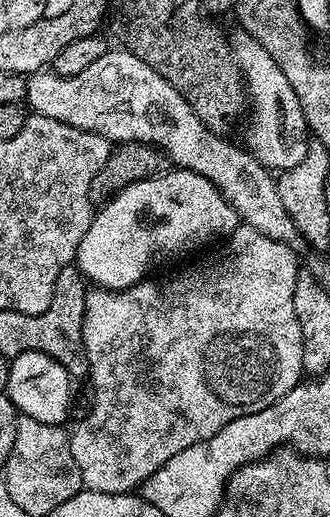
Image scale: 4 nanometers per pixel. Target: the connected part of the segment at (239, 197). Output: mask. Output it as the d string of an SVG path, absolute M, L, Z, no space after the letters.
M115 48L108 49L108 51L103 54L101 58L97 58L97 61L93 62L88 69L81 70L80 74L59 76L53 70L40 70L36 73L32 73L26 79L27 94L25 100L28 104L28 107L38 115L53 118L54 121L65 122L66 125L71 125L75 129L101 134L102 137L105 137L106 140L109 140L113 144L131 143L133 141L141 142L142 144L151 144L163 152L172 165L178 166L180 169L182 169L182 171L196 172L205 178L209 178L209 182L213 182L213 186L217 186L217 190L221 195L223 195L225 200L229 202L229 206L233 206L233 210L237 210L240 221L242 221L246 227L257 230L261 234L265 234L274 240L281 240L284 242L295 242L295 240L298 241L300 239L300 234L297 230L297 226L293 222L293 218L289 218L287 216L285 205L281 203L281 194L279 193L279 186L276 177L272 175L269 169L265 167L259 159L252 155L248 149L245 149L241 146L239 148L237 145L227 140L228 137L225 137L220 133L209 131L208 128L204 126L204 123L201 122L199 117L197 117L197 114L194 114L193 108L189 106L189 102L185 101L185 98L182 98L181 94L177 93L176 88L170 86L169 82L166 82L165 78L162 78L161 74L158 74L157 71L153 70L153 68L149 66L147 62L142 62L141 58L137 58L136 55L124 48L116 49L117 50L115 50Z

